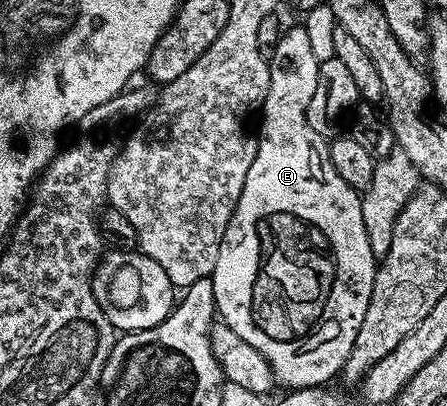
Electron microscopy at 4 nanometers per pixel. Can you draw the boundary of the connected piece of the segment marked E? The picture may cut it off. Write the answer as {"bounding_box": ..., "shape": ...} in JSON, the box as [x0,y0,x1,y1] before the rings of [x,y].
{"bounding_box":[209,24,377,390],"shape":[[[303,24],[288,30],[286,27],[280,33],[277,48],[269,60],[269,92],[261,107],[263,119],[259,130],[257,126],[257,156],[249,168],[249,176],[245,176],[245,188],[241,188],[237,208],[221,240],[215,271],[209,279],[218,317],[241,340],[253,344],[269,360],[276,383],[291,390],[323,386],[342,371],[353,340],[361,332],[361,320],[365,320],[373,296],[377,269],[369,236],[365,236],[360,191],[337,176],[337,168],[333,168],[329,156],[328,139],[309,128],[307,105],[313,92],[317,92],[319,63]]]}

